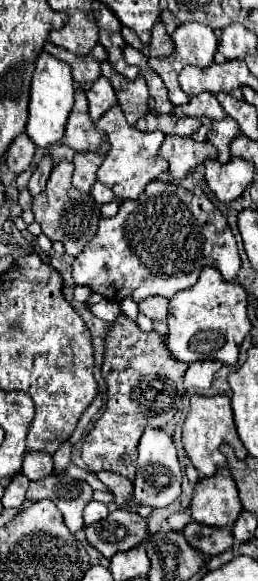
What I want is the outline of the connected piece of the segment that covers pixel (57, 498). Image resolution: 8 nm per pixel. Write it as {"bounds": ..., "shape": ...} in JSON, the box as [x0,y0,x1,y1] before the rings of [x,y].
{"bounds":[27,479,93,533],"shape":[[[53,479],[53,481],[31,481],[27,499],[41,501],[49,497],[63,513],[65,525],[77,533],[83,529],[83,509],[93,499],[93,489],[83,479]]]}

